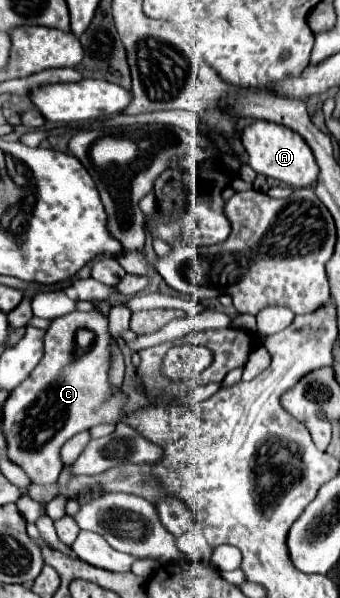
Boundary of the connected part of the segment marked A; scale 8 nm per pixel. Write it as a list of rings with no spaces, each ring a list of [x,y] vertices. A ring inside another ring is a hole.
[[[257,119],[255,123],[247,125],[241,131],[241,143],[243,143],[245,151],[247,151],[247,163],[257,173],[279,179],[279,181],[283,181],[283,183],[287,183],[291,187],[307,187],[307,185],[313,185],[317,181],[319,167],[315,163],[313,151],[309,149],[305,139],[299,133],[291,131],[289,127]]]

